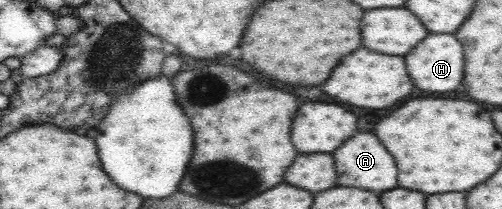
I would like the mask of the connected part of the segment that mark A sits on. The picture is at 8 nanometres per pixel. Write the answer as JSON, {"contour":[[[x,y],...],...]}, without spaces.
{"contour":[[[356,134],[350,140],[346,140],[340,148],[332,152],[334,166],[338,172],[338,186],[352,186],[352,188],[364,188],[370,192],[386,192],[390,188],[396,188],[396,164],[390,152],[380,144],[380,140],[374,134]]]}

